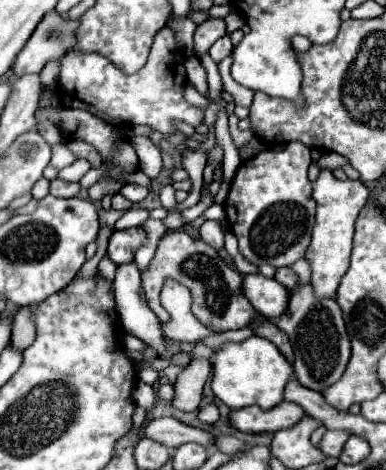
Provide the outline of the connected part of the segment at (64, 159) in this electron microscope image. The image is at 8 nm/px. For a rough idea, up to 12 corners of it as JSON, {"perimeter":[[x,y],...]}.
{"perimeter":[[52,146],[52,160],[44,170],[54,180],[62,168],[74,164],[78,156],[68,146]]}

